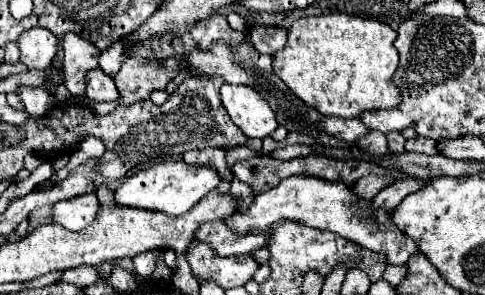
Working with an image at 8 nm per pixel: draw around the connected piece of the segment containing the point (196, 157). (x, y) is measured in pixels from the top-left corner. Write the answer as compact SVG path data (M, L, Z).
M204 148L204 150L188 150L182 154L182 158L188 164L216 164L220 170L222 180L232 180L232 172L228 170L226 158L224 158L224 150L222 148Z

